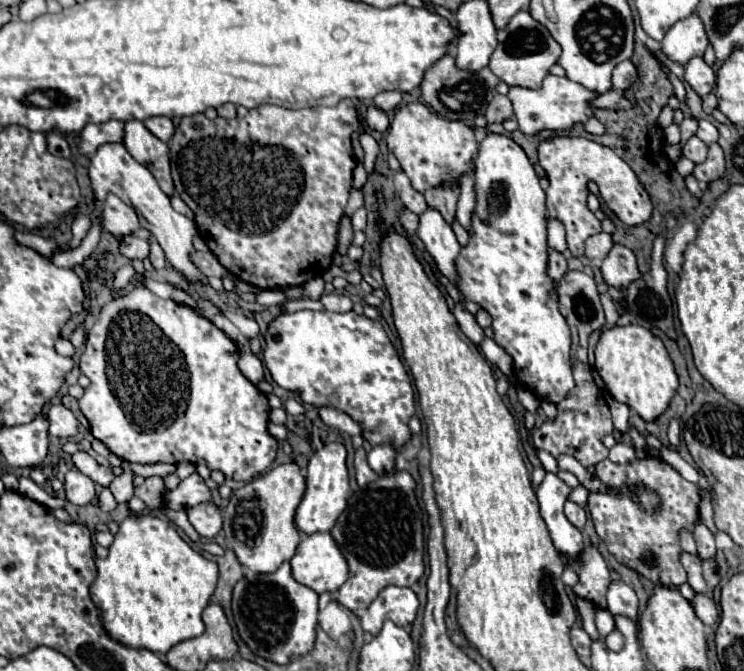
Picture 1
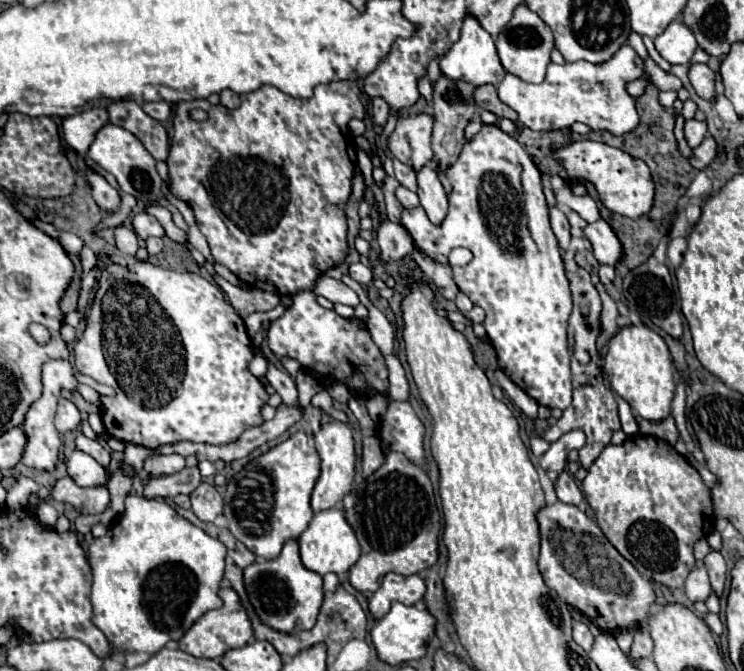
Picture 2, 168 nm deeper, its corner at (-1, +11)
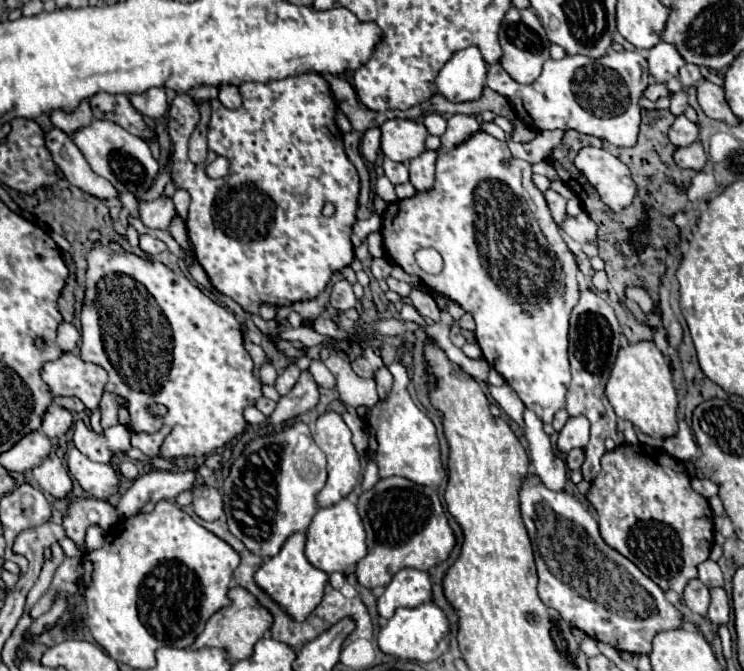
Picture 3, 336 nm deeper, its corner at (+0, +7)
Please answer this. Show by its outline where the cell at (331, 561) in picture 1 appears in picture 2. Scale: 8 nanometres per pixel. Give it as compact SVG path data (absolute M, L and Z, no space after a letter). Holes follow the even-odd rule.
M330 508L330 510L314 514L314 518L308 524L308 528L300 534L298 544L300 544L302 564L308 570L312 570L312 572L316 572L320 576L324 576L328 572L346 574L350 570L350 566L360 556L360 544L358 544L358 540L354 536L352 528L348 526L348 522L344 518L344 512L340 508Z

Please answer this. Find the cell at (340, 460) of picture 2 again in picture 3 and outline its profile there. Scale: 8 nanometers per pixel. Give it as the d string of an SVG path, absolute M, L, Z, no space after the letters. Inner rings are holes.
M327 410L325 414L321 414L317 418L317 428L315 428L315 436L313 438L315 438L317 446L327 454L329 478L327 478L323 490L317 494L319 506L327 508L327 506L337 504L341 498L349 496L349 492L355 488L357 478L359 478L359 456L357 456L355 446L351 442L351 430L343 422L343 418L337 412L333 412L333 410Z

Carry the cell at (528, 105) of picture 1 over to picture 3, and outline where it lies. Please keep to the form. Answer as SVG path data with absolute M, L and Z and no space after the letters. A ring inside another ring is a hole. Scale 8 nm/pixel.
M607 50L607 56L589 58L589 56L565 56L561 60L549 58L543 64L541 76L533 84L515 82L503 66L491 64L487 70L485 84L511 100L515 116L527 124L527 128L537 130L577 130L601 140L611 142L613 146L635 146L641 110L639 98L643 96L649 84L647 60L639 52L615 52Z

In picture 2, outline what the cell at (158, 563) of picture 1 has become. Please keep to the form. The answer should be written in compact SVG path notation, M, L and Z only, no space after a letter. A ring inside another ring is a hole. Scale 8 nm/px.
M130 494L126 498L126 512L108 530L106 536L96 538L88 548L92 566L92 622L104 632L112 648L118 652L148 652L156 654L170 640L176 642L204 612L220 608L218 598L220 580L224 576L226 546L208 536L198 526L190 524L164 500L144 500L144 496Z

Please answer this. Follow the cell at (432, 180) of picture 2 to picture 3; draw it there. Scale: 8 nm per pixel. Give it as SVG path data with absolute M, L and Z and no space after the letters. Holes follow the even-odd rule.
M441 148L439 150L425 150L423 154L419 154L417 158L411 158L407 162L409 174L411 174L411 184L417 190L429 190L433 186L435 160L439 154L441 154Z

